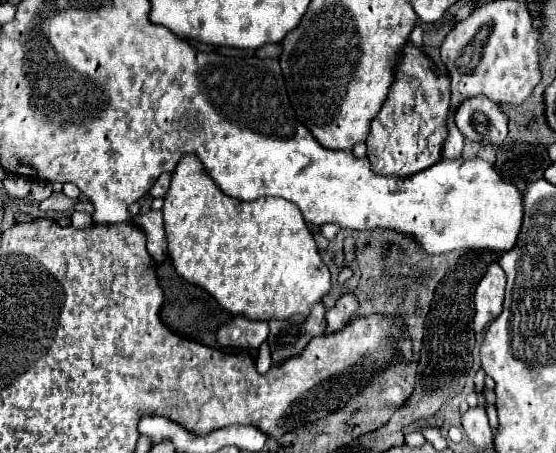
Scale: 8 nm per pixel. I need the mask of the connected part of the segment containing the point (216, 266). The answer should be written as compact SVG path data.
M184 154L178 162L168 194L164 196L162 214L168 254L176 272L188 284L204 288L208 294L212 294L232 316L246 316L250 320L284 320L292 314L308 316L312 306L330 290L330 272L326 264L322 264L314 238L300 210L284 198L240 202L222 194L218 186L204 174L204 168L194 154Z

